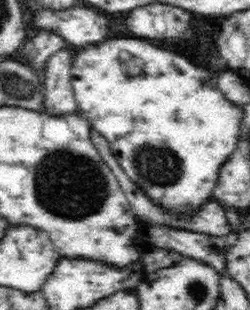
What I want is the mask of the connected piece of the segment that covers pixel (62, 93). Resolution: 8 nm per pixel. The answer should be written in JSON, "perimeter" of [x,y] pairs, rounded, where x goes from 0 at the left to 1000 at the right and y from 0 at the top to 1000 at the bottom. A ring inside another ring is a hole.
{"perimeter":[[[264,148],[208,171],[168,216],[192,365],[244,371],[312,355],[284,271],[284,216],[312,155]]]}

